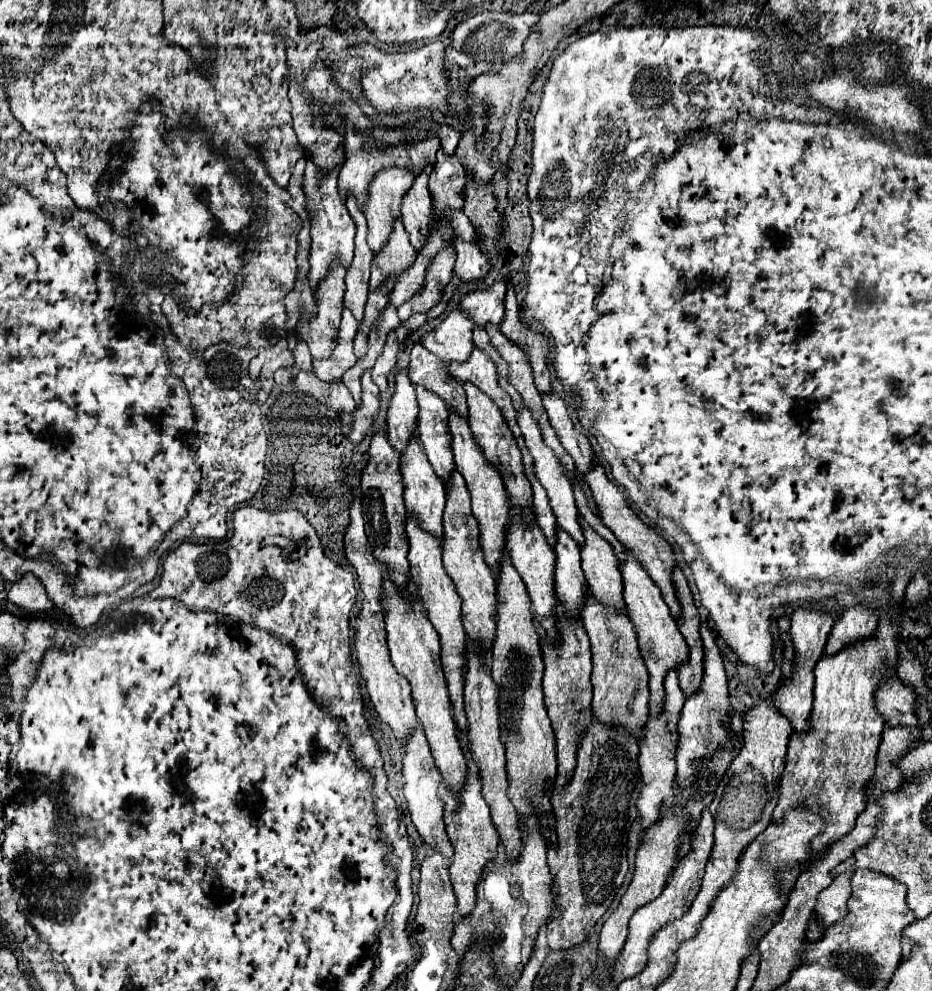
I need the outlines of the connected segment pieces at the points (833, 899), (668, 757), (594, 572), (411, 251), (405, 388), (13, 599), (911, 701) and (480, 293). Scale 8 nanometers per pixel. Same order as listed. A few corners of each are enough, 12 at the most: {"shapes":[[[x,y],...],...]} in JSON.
{"shapes":[[[839,874],[819,894],[817,922],[827,928],[841,916],[851,886]],[[667,672],[663,710],[639,738],[643,830],[673,804],[683,692]],[[585,520],[581,568],[591,592],[625,606],[611,544]],[[397,218],[387,244],[373,256],[369,288],[397,276],[415,258]],[[407,370],[397,372],[387,434],[401,454],[415,434],[417,400]],[[33,574],[13,584],[7,600],[29,614],[49,614],[43,584]],[[897,676],[877,692],[887,724],[915,726],[915,694]],[[505,280],[461,296],[473,322],[503,320]]]}

